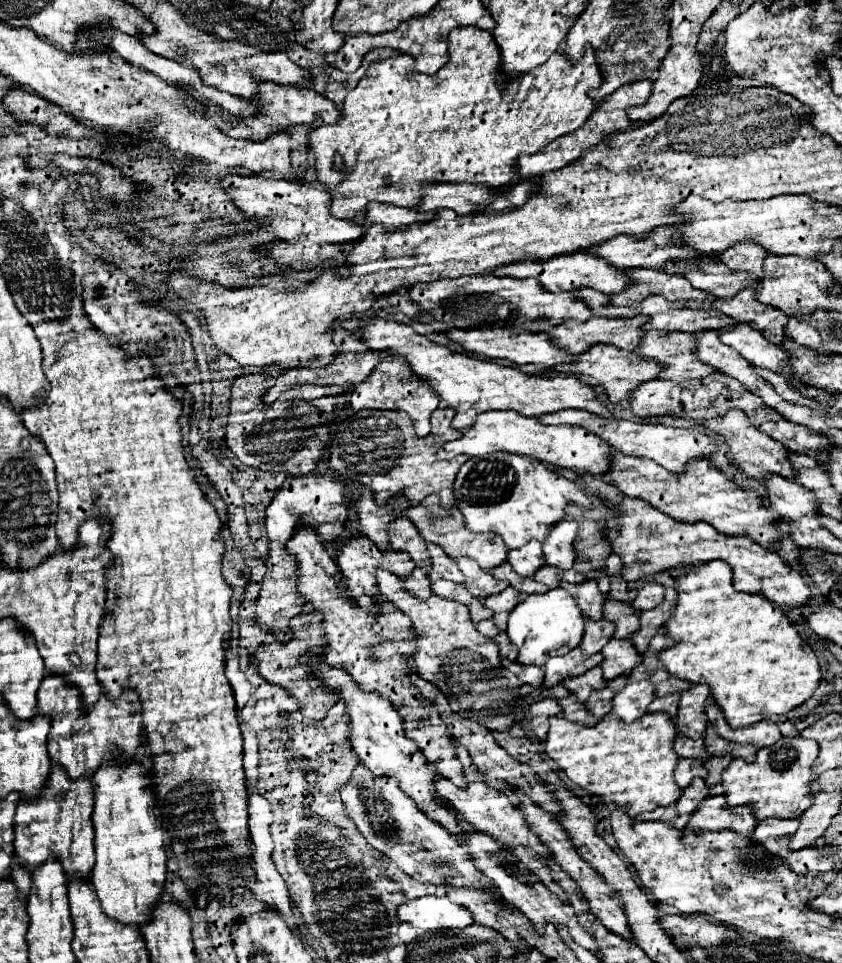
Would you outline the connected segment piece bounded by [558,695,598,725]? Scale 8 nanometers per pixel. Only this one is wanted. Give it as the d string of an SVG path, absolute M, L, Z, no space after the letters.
M570 695L570 697L566 697L566 699L560 699L558 703L562 705L562 709L564 709L562 715L564 715L568 721L586 723L586 725L596 725L596 723L598 723L598 719L586 709L584 703L578 703L574 695Z

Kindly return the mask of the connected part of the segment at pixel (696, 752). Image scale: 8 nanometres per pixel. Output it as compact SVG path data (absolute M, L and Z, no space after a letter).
M704 738L697 740L689 739L691 743L685 743L677 751L679 758L691 758L691 759L702 759L705 760L708 757L705 749Z

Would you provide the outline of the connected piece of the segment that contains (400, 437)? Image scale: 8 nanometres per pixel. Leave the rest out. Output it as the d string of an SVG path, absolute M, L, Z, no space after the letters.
M450 407L436 409L432 413L432 431L426 437L418 437L414 433L414 423L402 411L358 411L354 415L354 419L336 423L336 433L332 435L332 443L330 443L330 467L342 479L348 477L350 481L366 483L374 491L378 503L384 503L386 499L390 499L398 493L404 493L408 501L422 501L424 497L428 497L432 493L450 489L454 485L454 477L458 475L458 469L468 461L468 457L454 457L450 461L442 461L436 457L436 451L442 447L442 443L462 437L462 431L452 429L452 425L450 425L452 419L454 419L454 409L450 409Z

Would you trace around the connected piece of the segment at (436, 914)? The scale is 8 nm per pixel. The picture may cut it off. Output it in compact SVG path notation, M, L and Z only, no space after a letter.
M444 893L426 895L400 905L398 919L424 931L464 929L474 923L474 915L464 905L450 901Z

